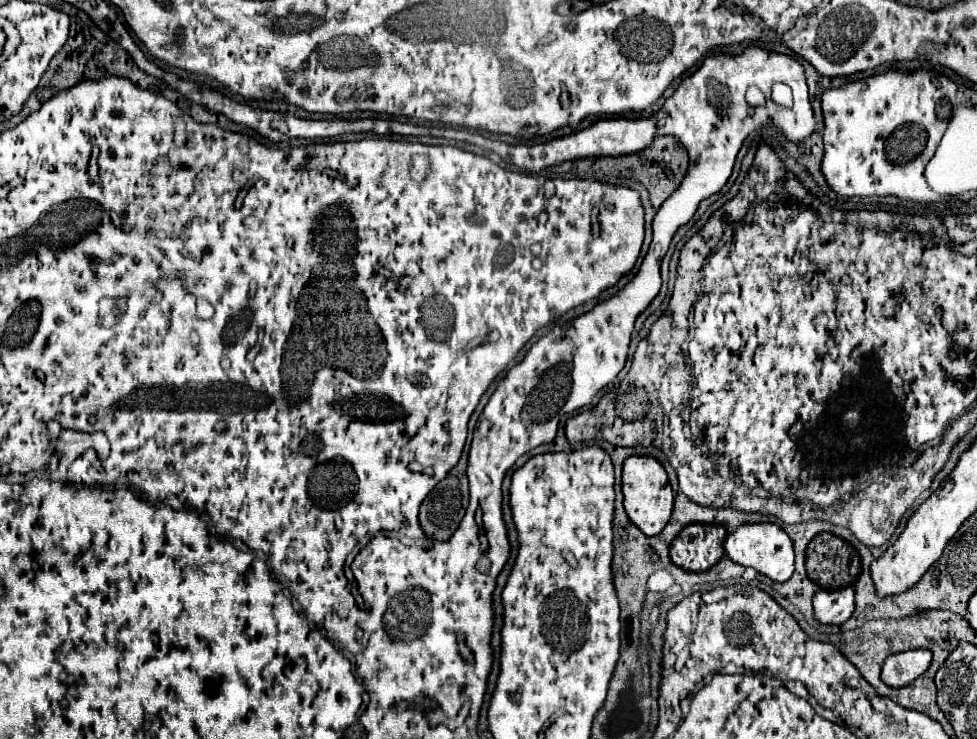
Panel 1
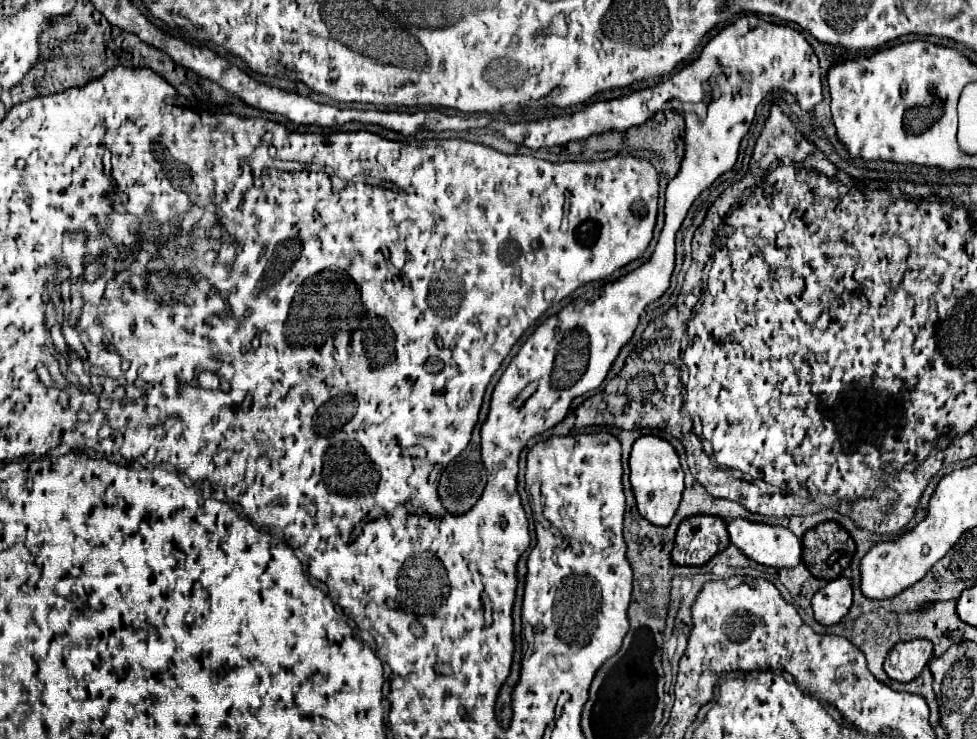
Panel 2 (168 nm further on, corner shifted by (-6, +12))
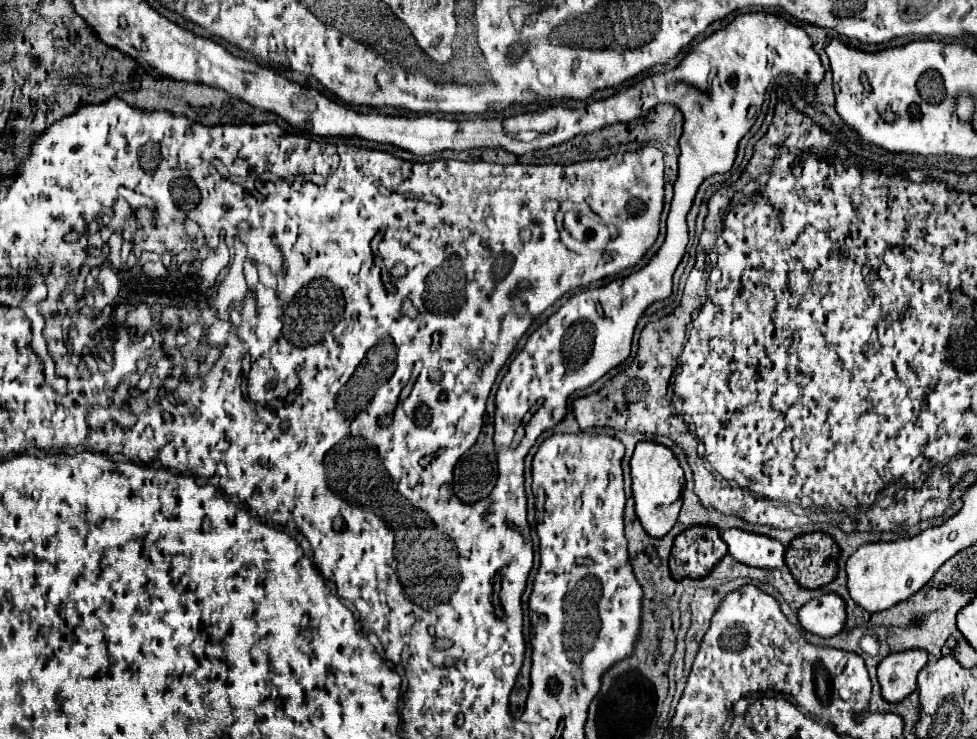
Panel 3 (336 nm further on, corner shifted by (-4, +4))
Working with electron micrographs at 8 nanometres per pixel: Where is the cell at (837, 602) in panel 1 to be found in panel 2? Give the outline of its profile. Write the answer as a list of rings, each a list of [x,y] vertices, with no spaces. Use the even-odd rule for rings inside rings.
[[[839,576],[839,580],[829,580],[811,600],[815,620],[823,626],[839,624],[851,608],[851,598],[851,582],[845,576]]]

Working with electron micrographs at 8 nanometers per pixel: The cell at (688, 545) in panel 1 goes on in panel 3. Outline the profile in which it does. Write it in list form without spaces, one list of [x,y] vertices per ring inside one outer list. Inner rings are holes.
[[[693,526],[687,528],[685,532],[681,532],[675,538],[673,550],[671,550],[671,560],[669,560],[669,568],[671,568],[671,576],[675,580],[681,578],[705,578],[713,566],[725,556],[725,542],[721,540],[721,532],[713,526]]]

